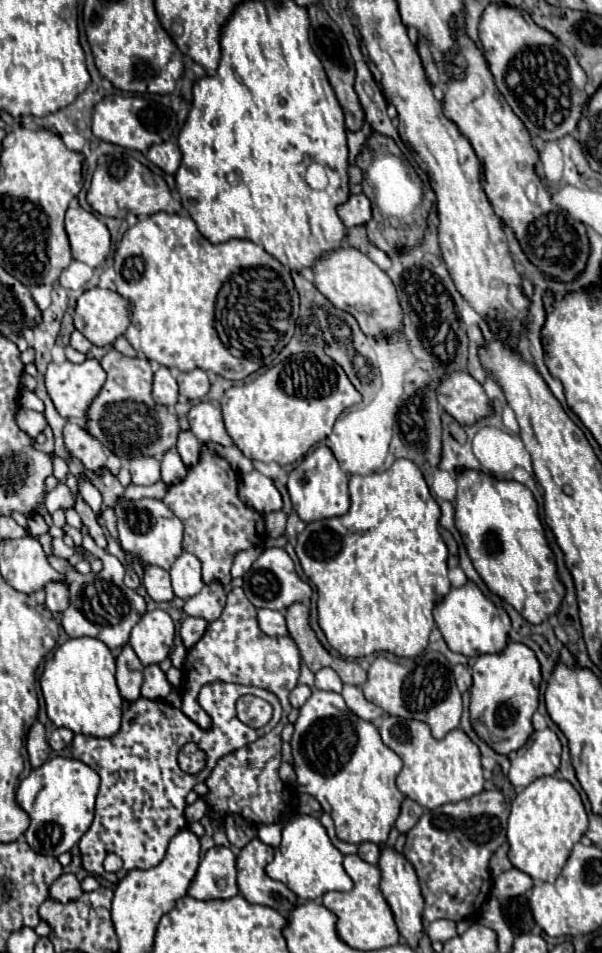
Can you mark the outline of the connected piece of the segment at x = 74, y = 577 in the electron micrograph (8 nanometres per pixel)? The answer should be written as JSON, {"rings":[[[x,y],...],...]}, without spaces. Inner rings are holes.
{"rings":[[[81,526],[81,534],[83,534],[83,546],[87,552],[95,554],[101,562],[103,562],[103,570],[99,574],[79,574],[75,572],[73,566],[67,564],[67,560],[61,560],[57,556],[47,556],[49,564],[65,574],[65,580],[69,582],[69,592],[71,592],[71,602],[69,608],[63,612],[63,628],[71,638],[81,638],[81,636],[91,636],[97,638],[101,642],[105,642],[111,650],[113,648],[121,648],[129,642],[131,636],[131,628],[139,622],[139,618],[145,614],[147,610],[147,602],[143,596],[139,596],[135,590],[127,588],[123,584],[123,576],[125,576],[125,568],[123,564],[107,554],[105,550],[97,548],[97,544],[93,542],[93,538],[87,532],[87,526]]]}

